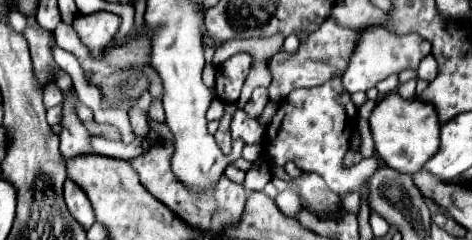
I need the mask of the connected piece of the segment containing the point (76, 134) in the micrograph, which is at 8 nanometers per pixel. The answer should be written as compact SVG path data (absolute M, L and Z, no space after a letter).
M65 94L65 104L63 104L63 120L61 120L61 156L63 160L71 160L75 156L83 156L83 154L93 154L93 146L91 146L91 134L89 130L81 124L81 120L75 116L75 110L71 108L71 102L75 102L77 96L75 94Z

